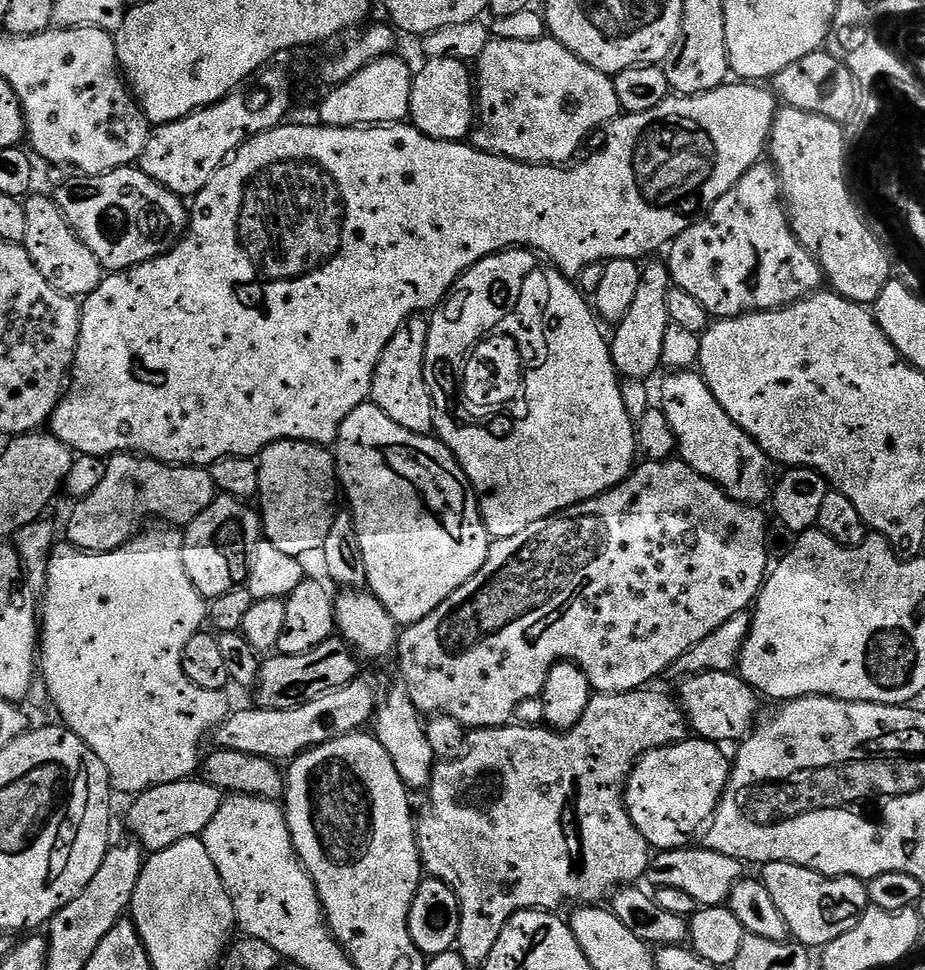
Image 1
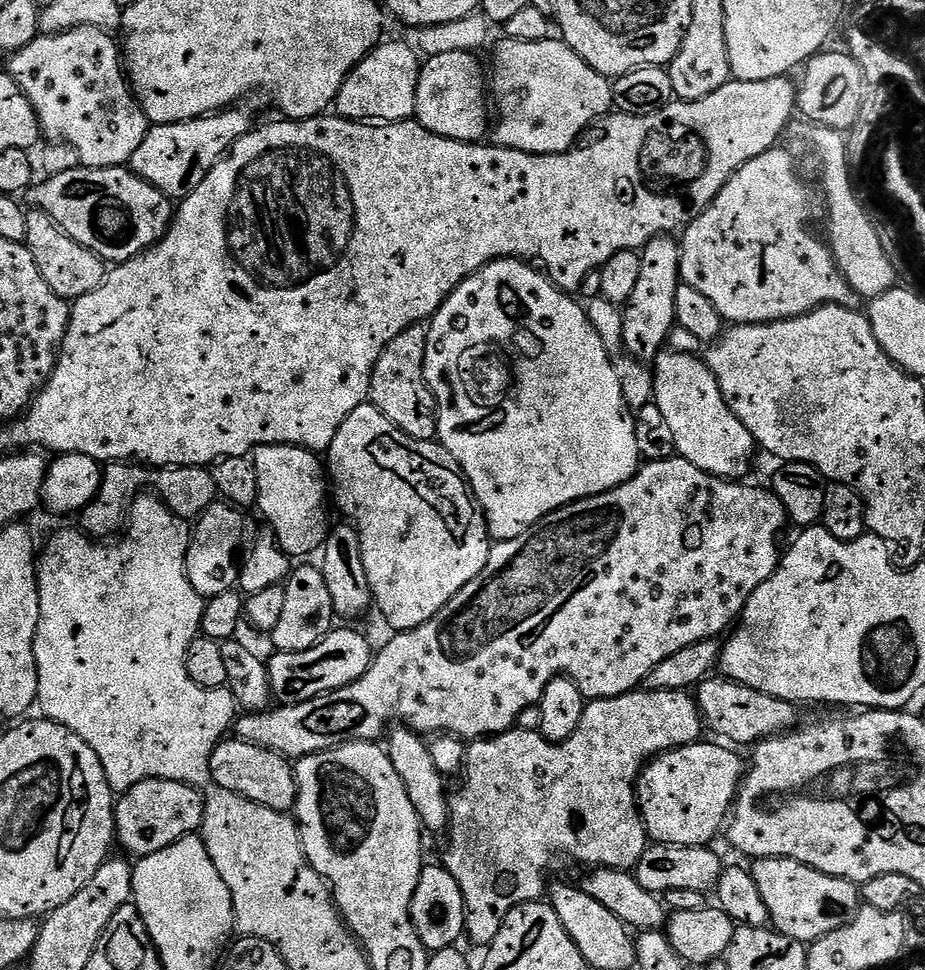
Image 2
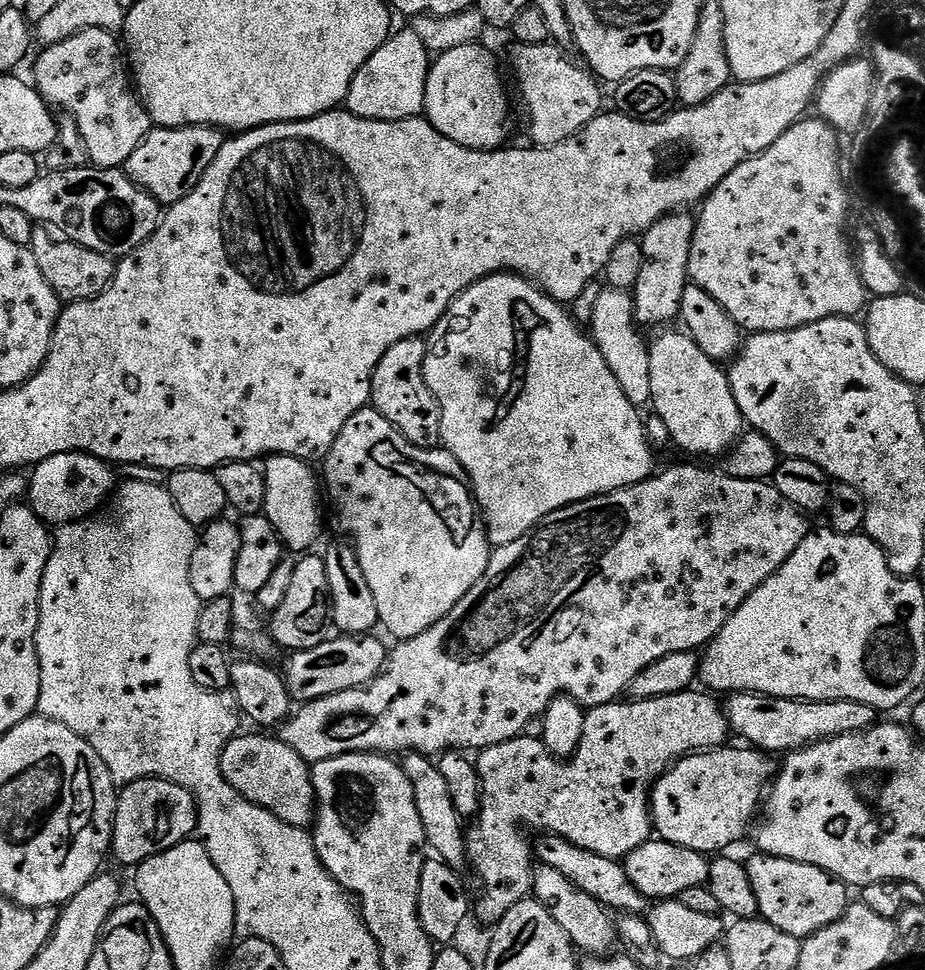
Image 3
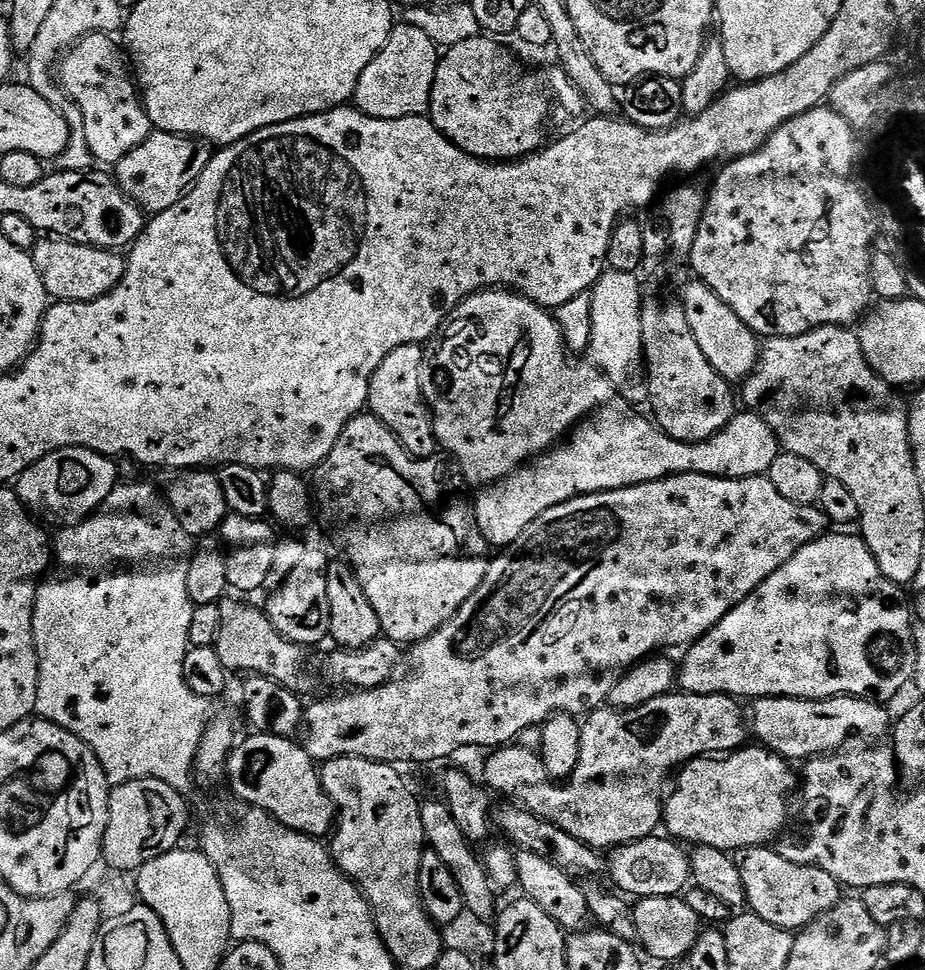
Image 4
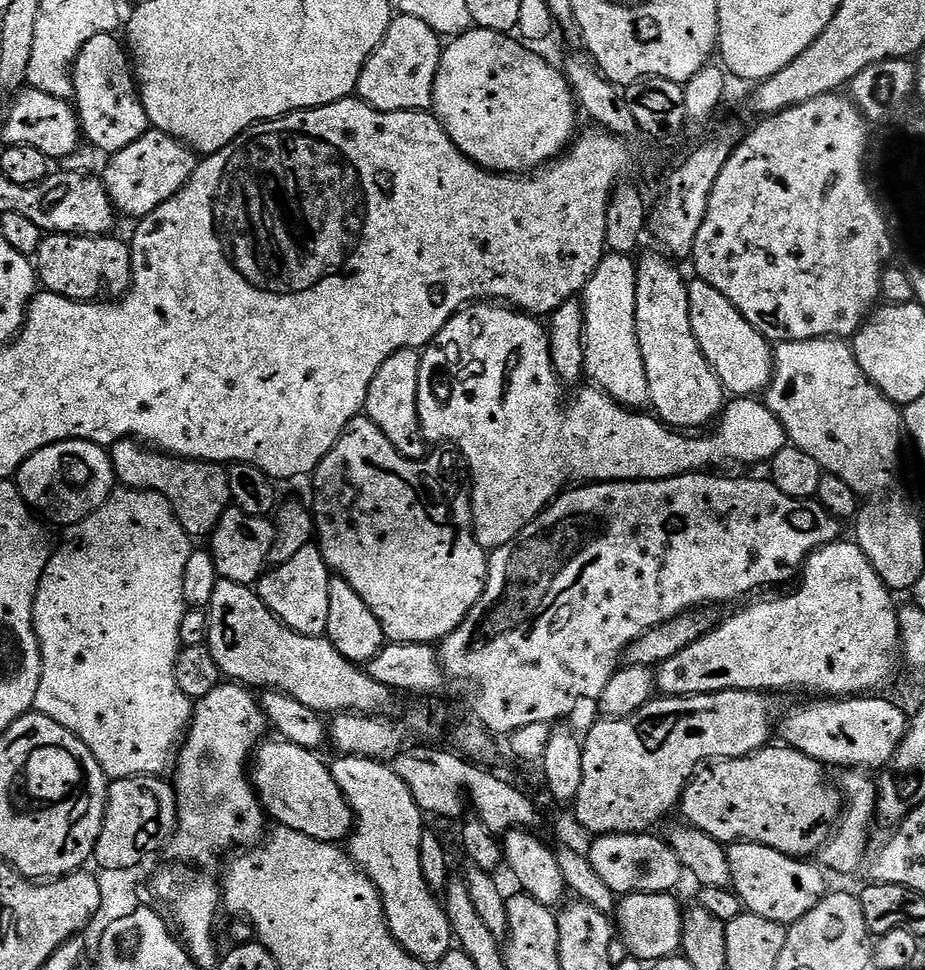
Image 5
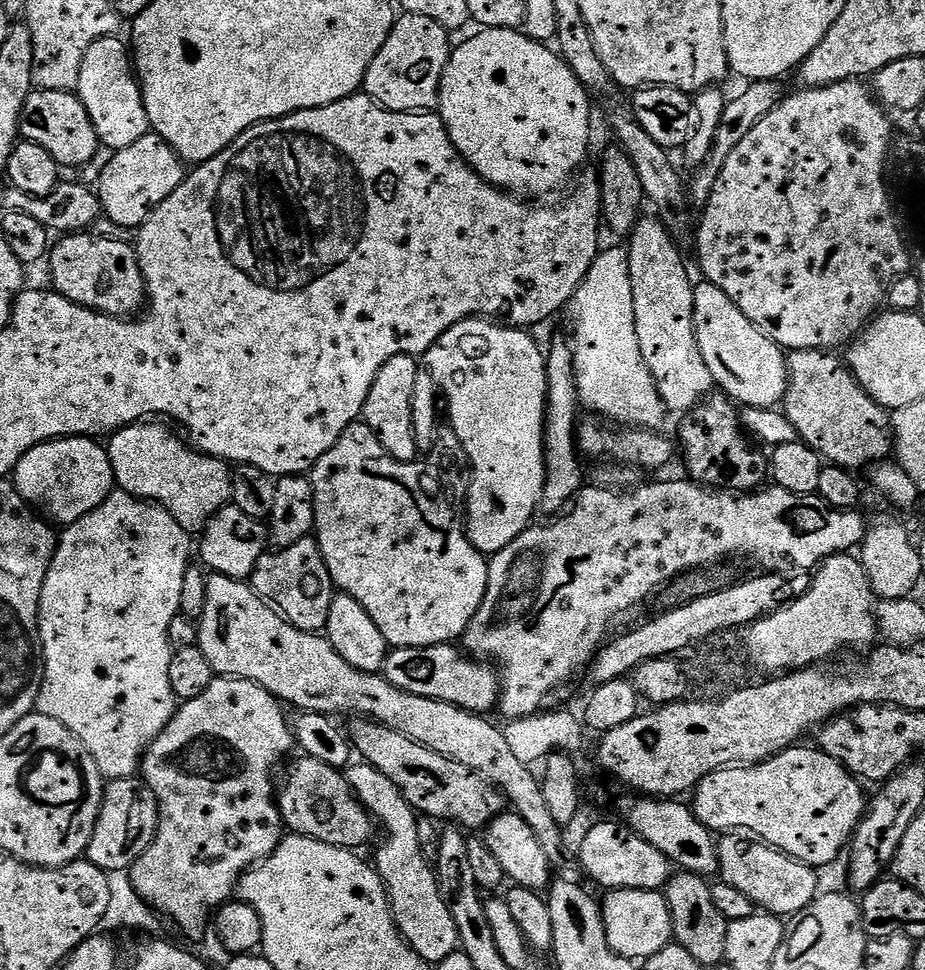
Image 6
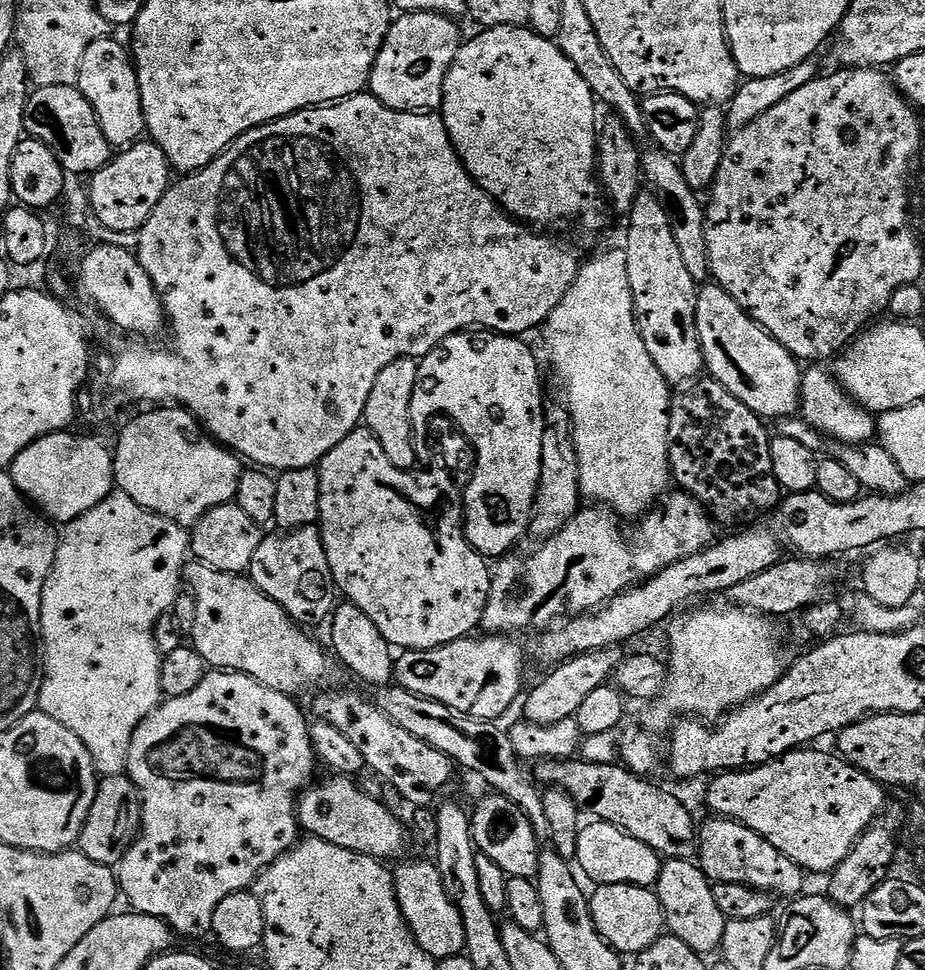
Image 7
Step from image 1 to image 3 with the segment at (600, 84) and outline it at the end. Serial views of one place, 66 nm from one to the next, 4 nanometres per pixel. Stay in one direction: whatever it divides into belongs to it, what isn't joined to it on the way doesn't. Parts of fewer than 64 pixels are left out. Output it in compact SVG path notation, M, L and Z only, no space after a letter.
M555 43L521 44L512 56L520 100L528 115L528 136L533 145L557 144L580 132L596 116L601 115L600 88L597 77L587 67L563 56Z

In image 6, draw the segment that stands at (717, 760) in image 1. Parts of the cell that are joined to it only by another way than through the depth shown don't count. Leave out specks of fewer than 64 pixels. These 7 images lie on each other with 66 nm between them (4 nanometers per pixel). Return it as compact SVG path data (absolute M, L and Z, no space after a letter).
M793 746L779 752L761 764L723 768L702 778L694 789L690 807L700 821L713 833L723 834L733 830L752 832L758 840L794 857L817 870L823 864L832 864L849 847L852 834L860 825L866 811L865 785L853 776L844 765L819 747Z

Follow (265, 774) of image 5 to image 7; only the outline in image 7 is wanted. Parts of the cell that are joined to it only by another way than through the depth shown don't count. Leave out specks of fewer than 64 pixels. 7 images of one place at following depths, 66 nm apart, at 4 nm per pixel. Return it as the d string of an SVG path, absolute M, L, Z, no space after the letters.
M339 774L327 778L325 784L317 783L301 795L298 801L301 829L309 837L342 846L342 850L354 850L381 862L399 861L408 848L409 825L405 821L404 825L378 797L363 792L355 779Z

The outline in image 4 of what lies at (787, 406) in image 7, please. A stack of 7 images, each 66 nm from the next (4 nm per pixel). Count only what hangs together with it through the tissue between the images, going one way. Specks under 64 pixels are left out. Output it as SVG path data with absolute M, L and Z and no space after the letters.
M695 278L689 280L678 300L684 305L686 322L690 322L690 330L698 346L702 346L702 354L706 354L710 366L714 366L716 373L725 380L743 381L752 375L756 361L760 359L761 345L756 333L749 330L746 322L742 322L742 318L738 318L738 314L734 314L734 310L730 310L730 306L726 306L726 302L722 302L722 298L710 290L710 286Z

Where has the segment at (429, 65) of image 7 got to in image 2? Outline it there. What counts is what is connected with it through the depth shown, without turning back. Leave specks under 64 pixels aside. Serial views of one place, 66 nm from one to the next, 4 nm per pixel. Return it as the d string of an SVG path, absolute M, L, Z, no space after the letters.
M400 40L377 44L376 49L346 78L342 90L336 96L335 111L345 120L361 122L397 124L399 120L413 119L416 115L422 60L417 49L411 43L408 44Z

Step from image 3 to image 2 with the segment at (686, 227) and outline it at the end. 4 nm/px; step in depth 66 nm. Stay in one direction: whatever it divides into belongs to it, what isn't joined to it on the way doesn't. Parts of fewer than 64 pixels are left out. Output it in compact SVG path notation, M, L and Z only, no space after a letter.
M675 235L656 236L640 252L642 267L638 269L638 283L634 285L634 294L630 294L628 303L623 305L622 315L622 348L633 360L641 362L655 361L659 352L665 351L668 344L668 336L673 328L677 327L676 311L674 310L674 298L678 294L680 285L680 241Z

